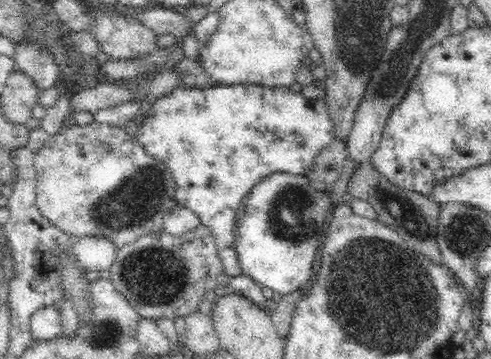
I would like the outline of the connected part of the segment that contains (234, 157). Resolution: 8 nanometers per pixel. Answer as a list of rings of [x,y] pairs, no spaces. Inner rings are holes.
[[[237,83],[234,85],[216,84],[215,86],[206,89],[196,89],[195,87],[192,89],[191,87],[178,85],[176,89],[168,93],[168,95],[164,95],[152,102],[151,109],[146,113],[142,122],[137,125],[134,135],[138,138],[138,142],[146,148],[148,154],[158,156],[160,160],[164,160],[164,162],[168,164],[168,167],[172,170],[174,181],[176,182],[177,191],[175,199],[177,200],[177,204],[182,207],[190,207],[190,209],[198,213],[201,224],[208,229],[210,236],[212,236],[212,240],[216,243],[216,251],[218,252],[218,258],[220,258],[222,266],[224,266],[224,272],[231,277],[242,275],[242,269],[240,264],[238,264],[238,257],[235,250],[235,231],[237,229],[237,217],[241,201],[244,199],[244,196],[250,193],[250,188],[265,175],[270,175],[275,171],[310,176],[315,155],[336,138],[333,132],[331,117],[321,98],[318,98],[317,100],[308,99],[300,93],[290,91],[289,86],[266,87],[260,84],[245,83]]]

